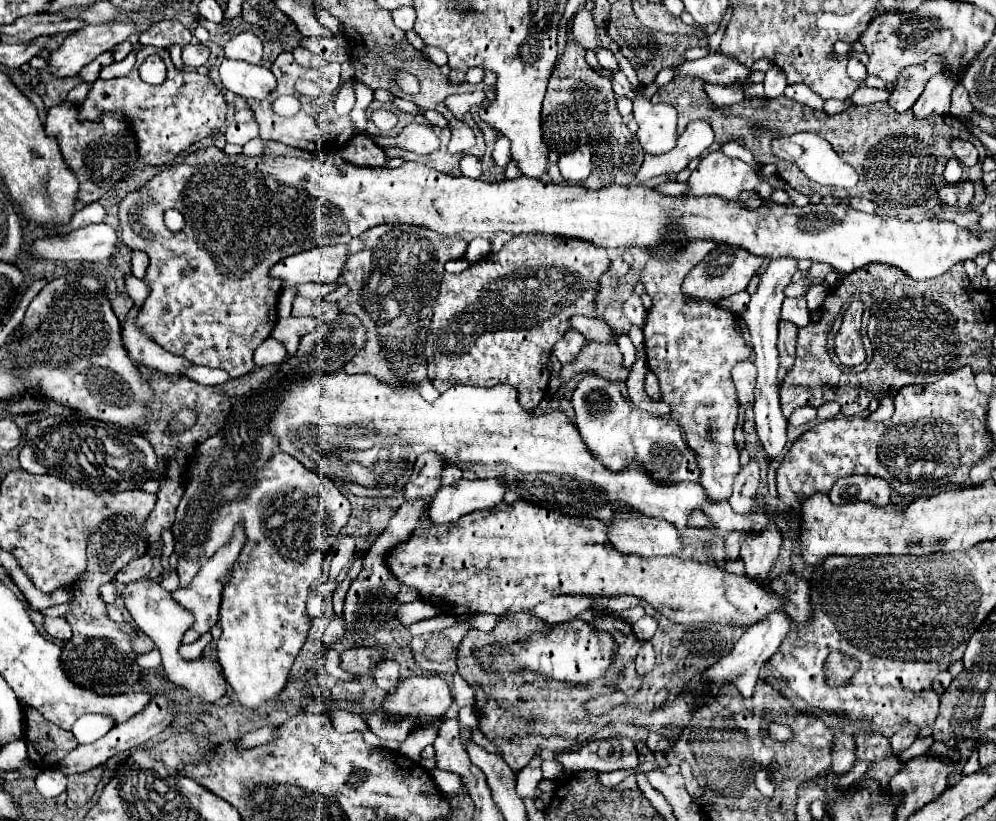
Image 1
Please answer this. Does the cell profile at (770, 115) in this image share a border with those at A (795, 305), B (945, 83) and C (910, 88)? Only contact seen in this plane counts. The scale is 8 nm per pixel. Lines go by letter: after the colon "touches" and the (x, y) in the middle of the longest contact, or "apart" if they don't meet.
A: apart
B: touches (928, 116)
C: touches (895, 109)

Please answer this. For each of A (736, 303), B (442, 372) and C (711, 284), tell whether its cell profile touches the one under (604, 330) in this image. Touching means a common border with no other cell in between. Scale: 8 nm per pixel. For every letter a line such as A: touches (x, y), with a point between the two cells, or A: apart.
A: apart
B: touches (580, 315)
C: apart

